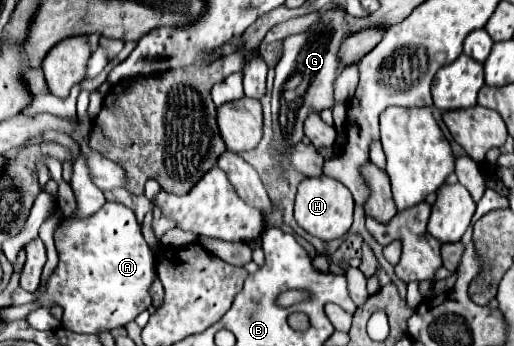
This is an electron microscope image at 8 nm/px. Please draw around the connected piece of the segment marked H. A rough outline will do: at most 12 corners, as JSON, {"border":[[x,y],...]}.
{"border":[[329,176],[305,178],[297,224],[325,242],[353,224],[349,188]]}

